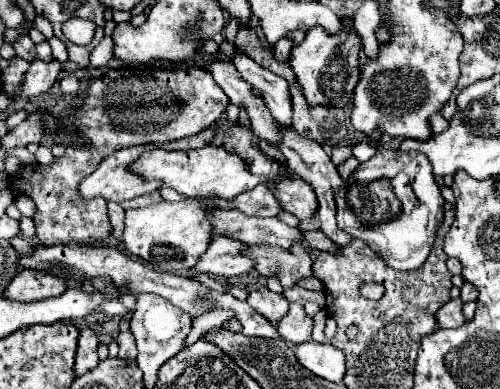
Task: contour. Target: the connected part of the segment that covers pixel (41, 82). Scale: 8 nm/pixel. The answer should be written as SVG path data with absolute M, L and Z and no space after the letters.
M52 57L52 61L42 61L42 59L34 59L30 63L30 69L26 73L22 91L16 93L22 97L32 97L32 95L40 95L46 93L54 87L54 83L58 81L58 73L62 71L62 63L58 59Z

